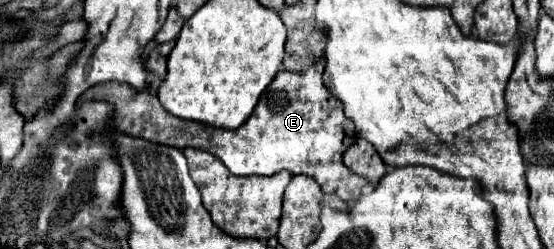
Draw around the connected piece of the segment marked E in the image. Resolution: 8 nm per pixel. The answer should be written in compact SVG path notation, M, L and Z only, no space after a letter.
M319 60L317 64L311 66L311 70L307 70L301 76L285 76L283 72L277 72L277 76L273 78L273 82L267 86L267 90L261 94L253 114L249 116L249 120L237 128L237 130L223 130L223 128L213 128L207 124L199 124L199 122L185 122L179 120L183 126L181 128L157 128L153 122L149 122L149 112L165 112L159 104L159 100L155 96L151 96L147 90L143 90L139 96L141 98L133 98L131 102L127 102L127 110L117 110L117 130L125 132L129 136L139 136L139 138L147 138L151 142L159 142L159 144L169 144L175 146L179 150L193 146L193 148L201 148L211 152L213 156L217 156L231 174L235 176L271 176L277 174L281 170L289 170L291 174L307 174L311 176L323 192L327 194L337 194L343 200L349 200L353 196L361 194L361 188L367 184L367 180L363 176L357 176L355 172L351 172L345 164L341 155L346 150L346 142L343 140L349 138L347 135L355 135L355 125L343 114L343 104L331 96L331 92L323 86L321 74L325 68L325 60Z

